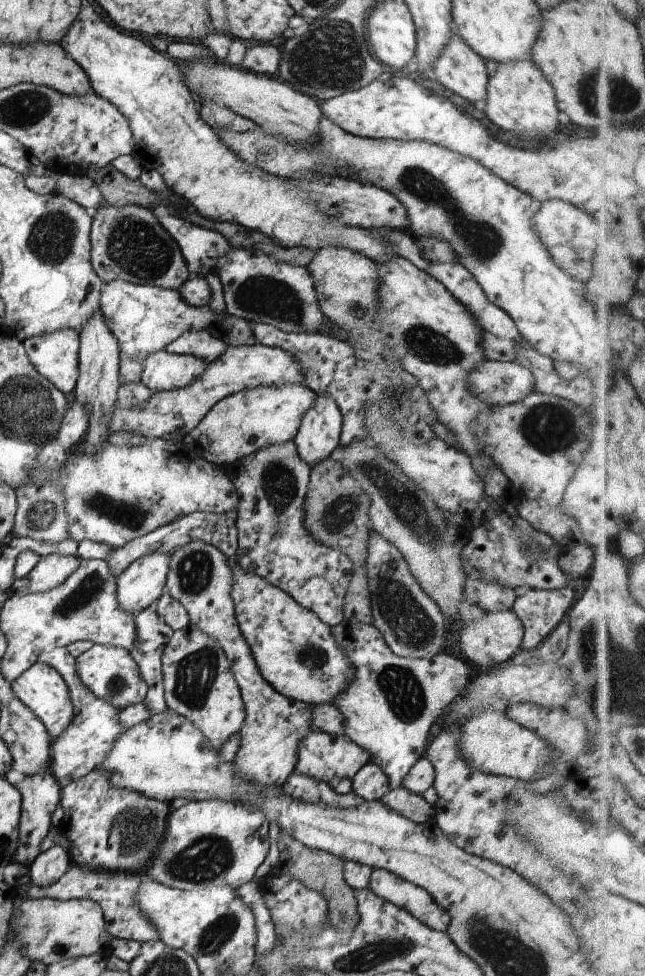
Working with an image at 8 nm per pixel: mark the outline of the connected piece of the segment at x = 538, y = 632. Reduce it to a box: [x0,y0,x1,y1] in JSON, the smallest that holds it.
[512,583,579,650]

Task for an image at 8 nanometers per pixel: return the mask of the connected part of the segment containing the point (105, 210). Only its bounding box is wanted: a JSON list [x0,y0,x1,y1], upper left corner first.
[89,204,191,290]

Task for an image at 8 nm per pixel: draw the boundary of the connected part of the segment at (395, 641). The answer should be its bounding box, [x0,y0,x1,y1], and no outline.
[366,530,446,659]

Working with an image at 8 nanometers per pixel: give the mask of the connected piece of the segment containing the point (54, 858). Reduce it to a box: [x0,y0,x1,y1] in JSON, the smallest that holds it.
[29,846,71,887]

